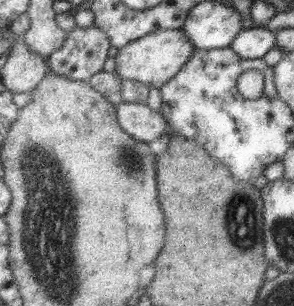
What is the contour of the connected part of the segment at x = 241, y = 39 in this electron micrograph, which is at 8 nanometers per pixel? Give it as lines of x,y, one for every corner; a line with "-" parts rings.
259,25
239,31
228,46
241,59
259,59
275,48
275,34

